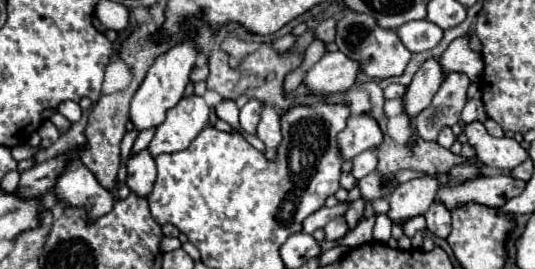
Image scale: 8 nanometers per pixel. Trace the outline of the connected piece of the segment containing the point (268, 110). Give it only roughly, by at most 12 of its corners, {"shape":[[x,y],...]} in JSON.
{"shape":[[269,104],[257,126],[257,136],[267,146],[267,158],[275,156],[281,142],[279,114]]}

